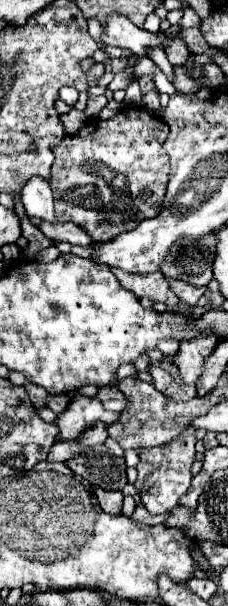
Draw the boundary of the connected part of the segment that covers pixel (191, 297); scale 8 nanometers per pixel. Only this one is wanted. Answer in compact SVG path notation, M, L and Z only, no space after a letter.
M169 280L169 286L171 286L171 290L173 290L185 304L189 304L189 306L197 306L197 300L199 300L199 298L205 294L205 290L207 290L207 288L189 286L189 284L181 282L181 280Z

